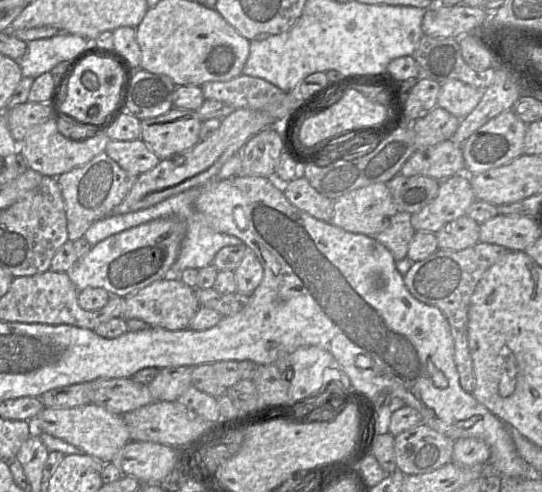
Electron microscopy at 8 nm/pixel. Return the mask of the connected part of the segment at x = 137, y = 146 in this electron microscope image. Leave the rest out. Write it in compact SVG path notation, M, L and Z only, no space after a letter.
M141 138L130 141L110 140L105 152L125 171L135 176L151 170L160 162L160 158Z

